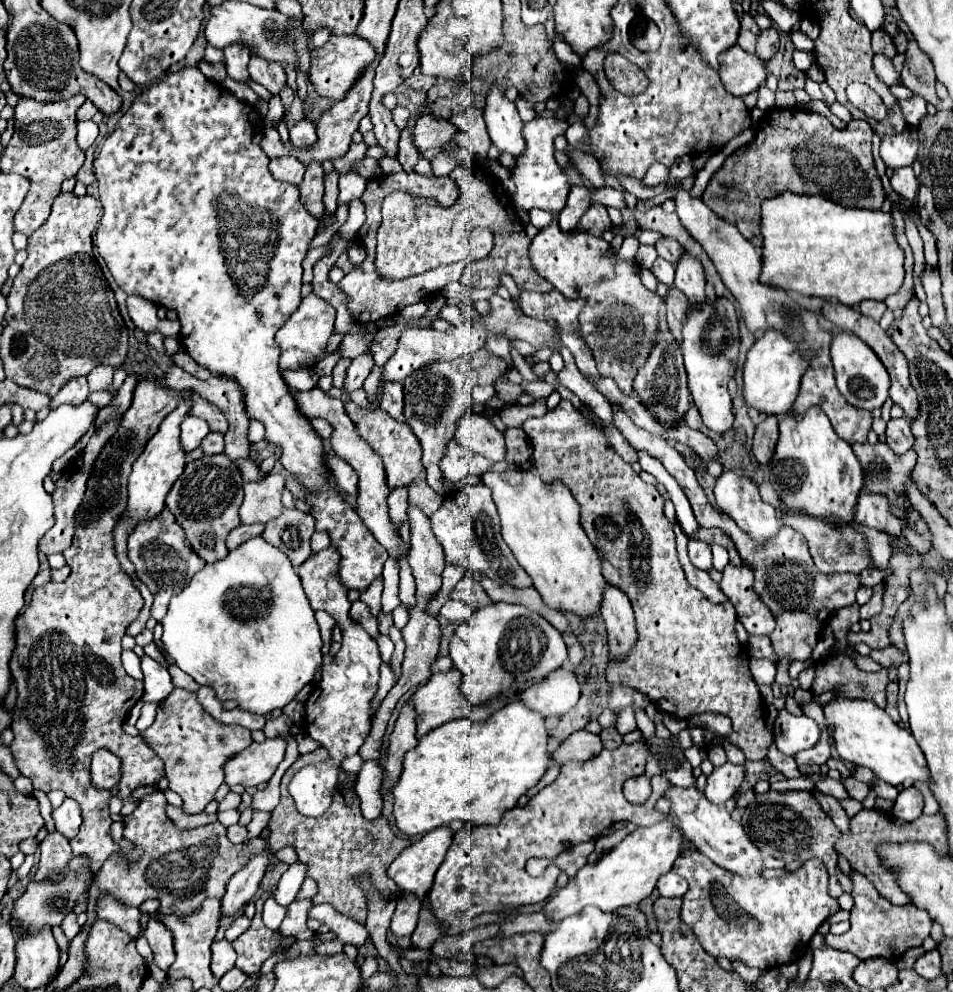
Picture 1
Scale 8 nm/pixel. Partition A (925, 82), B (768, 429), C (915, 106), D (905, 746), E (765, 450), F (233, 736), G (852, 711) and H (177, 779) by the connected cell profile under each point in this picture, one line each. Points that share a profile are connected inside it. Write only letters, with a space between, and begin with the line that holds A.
A
B E
C
D G
F H

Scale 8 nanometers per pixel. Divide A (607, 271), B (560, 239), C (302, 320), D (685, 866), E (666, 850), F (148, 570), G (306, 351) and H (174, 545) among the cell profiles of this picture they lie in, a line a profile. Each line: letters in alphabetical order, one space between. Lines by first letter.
A B
C G
D
E
F H

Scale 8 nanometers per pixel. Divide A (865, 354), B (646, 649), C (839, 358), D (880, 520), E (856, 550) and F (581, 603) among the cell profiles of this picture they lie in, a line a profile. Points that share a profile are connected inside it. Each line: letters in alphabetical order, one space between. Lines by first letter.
A C
B
D
E
F

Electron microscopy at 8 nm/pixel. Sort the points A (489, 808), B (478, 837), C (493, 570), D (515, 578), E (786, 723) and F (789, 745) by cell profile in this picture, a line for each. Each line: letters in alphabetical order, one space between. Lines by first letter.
A
B
C D
E F

